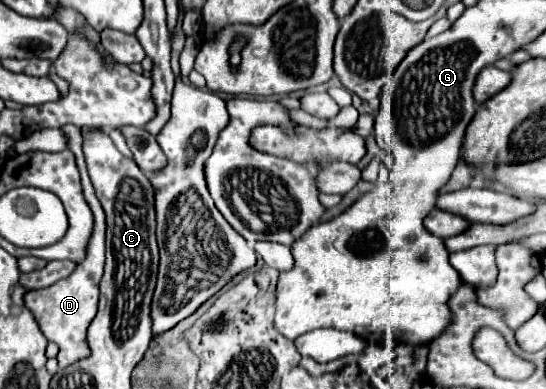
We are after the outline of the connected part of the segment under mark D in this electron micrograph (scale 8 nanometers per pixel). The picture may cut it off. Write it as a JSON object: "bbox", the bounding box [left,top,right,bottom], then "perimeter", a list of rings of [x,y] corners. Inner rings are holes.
{"bbox":[26,124,106,368],"perimeter":[[[66,124],[66,126],[62,126],[62,132],[68,138],[68,150],[72,150],[74,156],[76,156],[76,164],[78,164],[80,174],[82,174],[84,196],[86,196],[86,202],[90,204],[90,208],[94,212],[94,234],[90,238],[90,250],[88,250],[86,260],[82,264],[78,264],[76,270],[68,278],[58,280],[56,284],[42,288],[42,290],[30,290],[26,294],[26,306],[34,314],[40,330],[44,332],[44,336],[50,342],[56,342],[58,348],[60,348],[58,368],[66,368],[66,366],[78,362],[78,358],[86,358],[86,354],[90,352],[88,346],[86,346],[86,330],[88,330],[88,326],[90,326],[90,322],[96,314],[96,306],[98,306],[98,284],[100,284],[102,270],[104,270],[104,232],[106,232],[106,214],[104,214],[104,210],[102,210],[102,206],[100,206],[100,202],[94,194],[92,182],[90,182],[88,172],[86,172],[80,128],[74,126],[74,124]]]}

